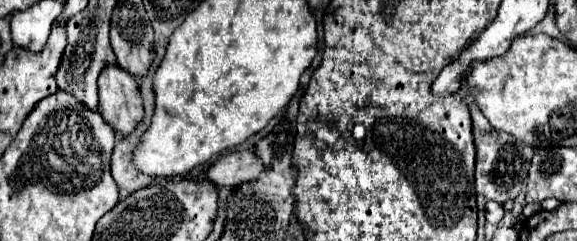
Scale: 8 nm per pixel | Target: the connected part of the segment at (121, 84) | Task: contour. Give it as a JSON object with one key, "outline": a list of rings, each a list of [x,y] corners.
{"outline":[[[116,65],[106,69],[98,79],[100,95],[100,115],[102,119],[120,135],[128,137],[134,133],[138,123],[144,119],[142,97],[138,91],[138,81],[130,73],[118,69]]]}

